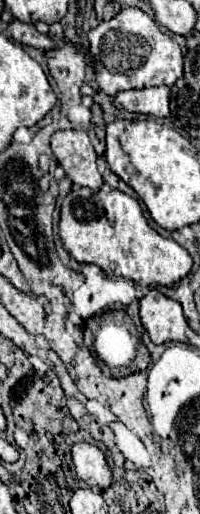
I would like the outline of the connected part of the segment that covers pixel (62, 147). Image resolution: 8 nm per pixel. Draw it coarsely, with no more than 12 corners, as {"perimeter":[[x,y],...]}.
{"perimeter":[[59,130],[51,150],[77,186],[97,192],[103,178],[87,132]]}

